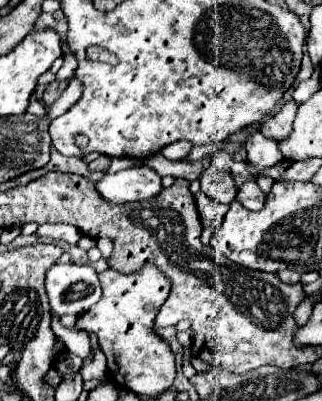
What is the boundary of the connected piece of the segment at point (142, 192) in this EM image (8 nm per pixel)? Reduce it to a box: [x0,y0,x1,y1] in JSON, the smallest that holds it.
[95,166,161,204]

